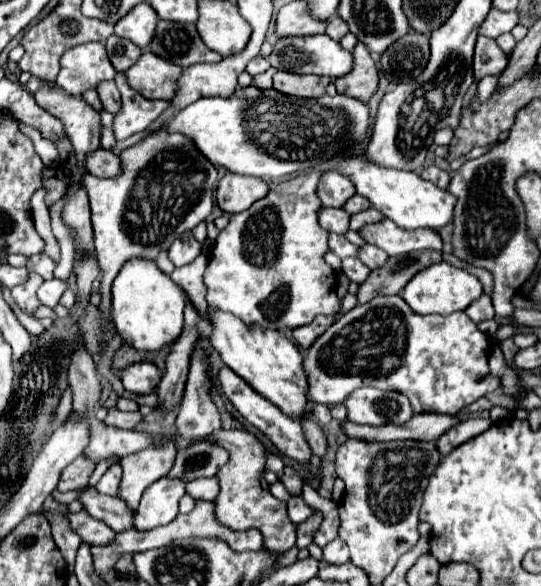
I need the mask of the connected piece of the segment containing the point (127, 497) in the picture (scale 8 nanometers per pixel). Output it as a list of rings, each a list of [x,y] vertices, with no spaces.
[[[164,445],[164,449],[142,449],[140,453],[128,455],[120,461],[122,481],[118,497],[126,501],[128,509],[136,511],[144,489],[168,473],[172,457],[176,457],[176,445]]]

